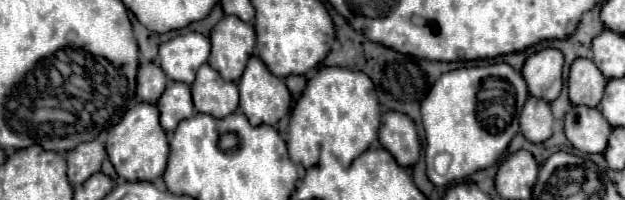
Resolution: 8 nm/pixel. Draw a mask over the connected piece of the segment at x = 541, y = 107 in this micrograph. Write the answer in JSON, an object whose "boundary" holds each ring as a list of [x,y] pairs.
{"boundary":[[[529,97],[525,103],[525,109],[521,111],[521,133],[533,141],[543,143],[553,133],[553,115],[547,101],[541,101],[537,97]]]}

